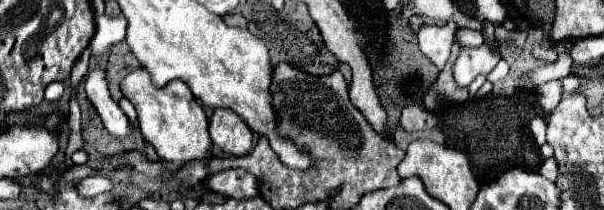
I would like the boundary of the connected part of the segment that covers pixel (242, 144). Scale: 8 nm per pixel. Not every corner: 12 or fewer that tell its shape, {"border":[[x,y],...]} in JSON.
{"border":[[215,109],[213,145],[231,157],[253,147],[251,129],[231,109]]}

